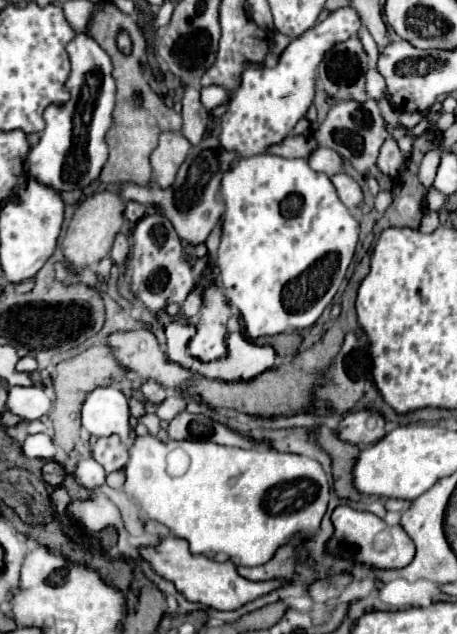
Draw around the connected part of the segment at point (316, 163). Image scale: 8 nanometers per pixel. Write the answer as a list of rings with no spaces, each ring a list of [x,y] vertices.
[[[318,147],[308,157],[308,165],[314,171],[320,171],[320,173],[326,173],[328,177],[332,177],[332,175],[336,175],[340,171],[340,155],[334,149]]]

